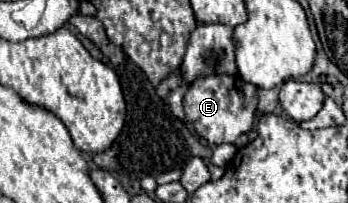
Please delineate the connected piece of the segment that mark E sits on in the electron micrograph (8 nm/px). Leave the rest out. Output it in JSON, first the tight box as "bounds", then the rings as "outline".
{"bounds":[184,75,258,145],"outline":[[[214,75],[206,79],[196,79],[190,83],[184,95],[184,113],[188,123],[204,137],[210,145],[234,143],[242,133],[248,133],[254,125],[254,111],[258,105],[256,87],[250,83],[242,83],[242,79],[228,75]]]}

